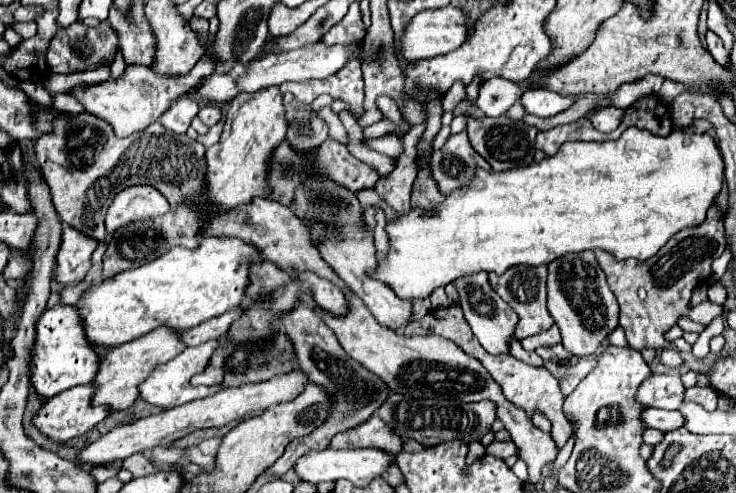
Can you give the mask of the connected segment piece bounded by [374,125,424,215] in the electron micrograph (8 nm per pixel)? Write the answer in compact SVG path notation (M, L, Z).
M414 125L404 137L402 137L402 155L396 161L396 167L392 173L388 173L386 177L382 177L374 191L398 213L398 215L406 215L410 211L410 191L412 191L412 183L416 179L416 151L414 145L420 139L420 133L424 131L422 125Z

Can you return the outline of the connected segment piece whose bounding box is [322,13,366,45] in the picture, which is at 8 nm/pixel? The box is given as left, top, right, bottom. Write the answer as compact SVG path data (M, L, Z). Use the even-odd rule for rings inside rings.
M360 13L360 23L336 23L324 37L322 43L326 45L354 45L354 41L364 41L366 37L366 27L362 23L362 13Z

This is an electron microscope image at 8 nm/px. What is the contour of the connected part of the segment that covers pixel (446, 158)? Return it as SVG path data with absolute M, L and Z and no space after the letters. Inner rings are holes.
M464 131L450 135L446 145L434 151L434 155L430 157L430 167L444 195L450 195L454 189L466 185L466 181L470 181L470 177L474 177L478 169L492 171L488 163L472 149Z

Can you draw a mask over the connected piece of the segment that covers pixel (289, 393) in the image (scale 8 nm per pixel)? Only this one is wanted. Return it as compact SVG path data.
M294 369L288 375L274 377L266 383L254 383L254 385L244 385L244 387L236 387L236 389L224 389L212 397L194 399L186 405L172 407L172 409L166 409L158 415L150 415L150 417L138 419L134 423L112 429L110 433L102 435L98 441L94 441L86 449L82 449L80 461L88 469L92 465L104 465L108 461L122 461L134 453L142 453L142 451L148 451L152 447L168 447L172 441L176 441L176 439L180 439L180 437L184 437L196 429L222 427L234 419L242 419L250 411L264 411L270 405L278 405L278 401L280 403L292 401L292 397L296 397L304 389L306 383L308 383L308 377L300 369Z

